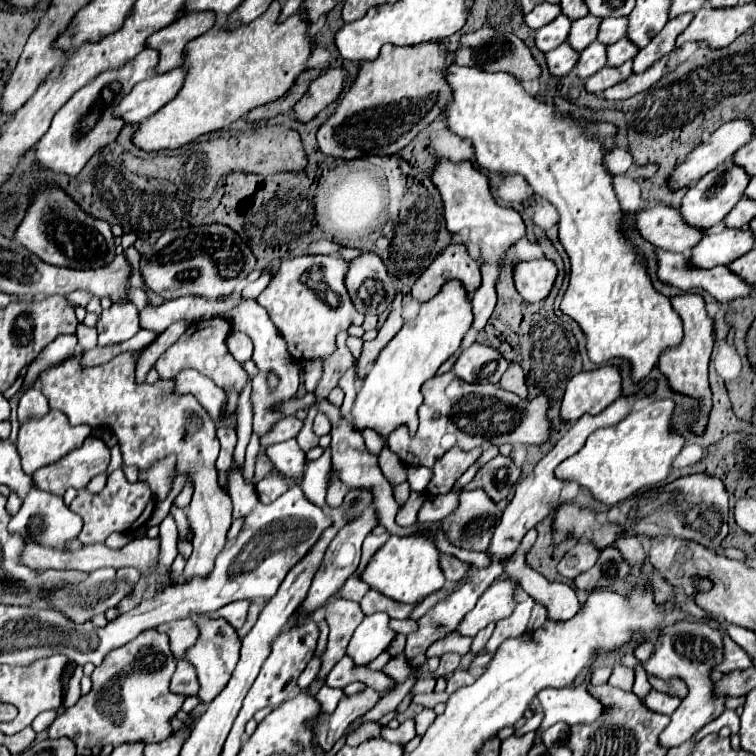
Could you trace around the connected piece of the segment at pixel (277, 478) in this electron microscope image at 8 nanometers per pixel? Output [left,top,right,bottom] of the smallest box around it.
[256,470,290,504]

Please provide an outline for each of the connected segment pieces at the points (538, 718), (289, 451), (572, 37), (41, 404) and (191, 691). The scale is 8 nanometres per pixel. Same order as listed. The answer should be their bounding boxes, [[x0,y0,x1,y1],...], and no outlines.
[[514,710,542,734],[266,438,304,478],[568,16,600,52],[18,388,48,422],[170,658,198,696]]

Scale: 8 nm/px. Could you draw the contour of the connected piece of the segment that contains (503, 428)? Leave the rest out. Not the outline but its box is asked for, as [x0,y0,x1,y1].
[388,372,550,468]

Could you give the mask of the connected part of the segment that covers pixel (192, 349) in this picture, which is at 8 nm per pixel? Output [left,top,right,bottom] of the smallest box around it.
[156,318,248,392]

